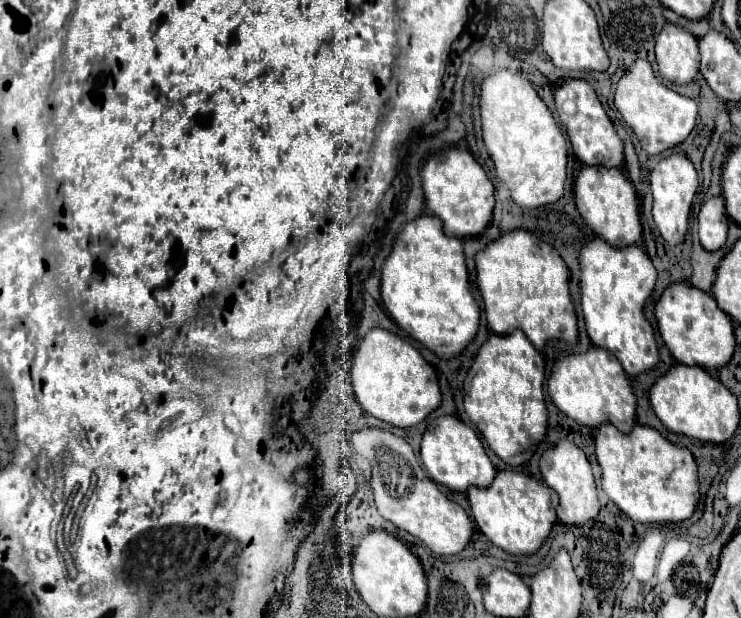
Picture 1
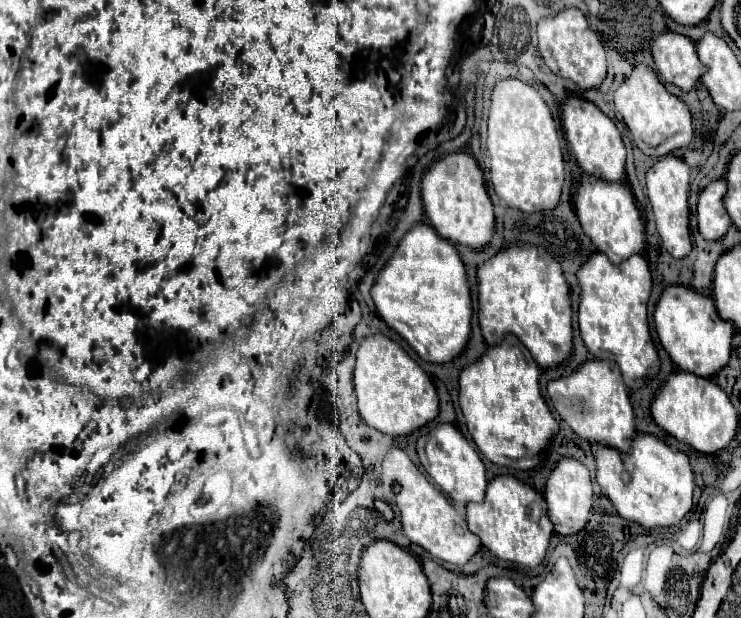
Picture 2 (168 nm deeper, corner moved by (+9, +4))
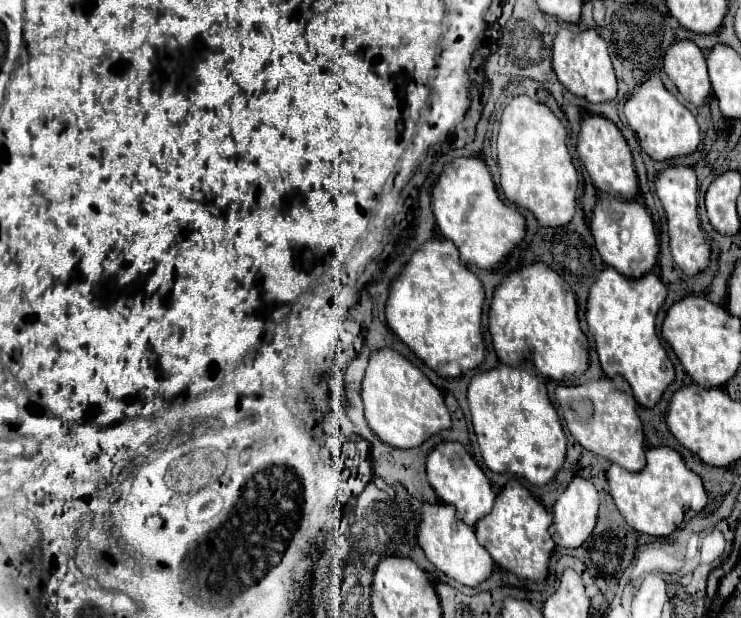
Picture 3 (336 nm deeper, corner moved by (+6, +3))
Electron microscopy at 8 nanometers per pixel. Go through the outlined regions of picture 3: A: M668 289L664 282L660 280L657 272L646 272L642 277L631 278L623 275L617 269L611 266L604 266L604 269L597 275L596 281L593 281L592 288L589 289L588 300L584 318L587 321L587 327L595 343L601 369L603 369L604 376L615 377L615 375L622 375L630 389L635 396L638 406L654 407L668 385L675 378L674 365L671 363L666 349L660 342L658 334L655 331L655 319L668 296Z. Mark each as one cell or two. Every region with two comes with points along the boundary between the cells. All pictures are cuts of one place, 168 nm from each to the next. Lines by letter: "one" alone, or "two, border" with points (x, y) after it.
A: one

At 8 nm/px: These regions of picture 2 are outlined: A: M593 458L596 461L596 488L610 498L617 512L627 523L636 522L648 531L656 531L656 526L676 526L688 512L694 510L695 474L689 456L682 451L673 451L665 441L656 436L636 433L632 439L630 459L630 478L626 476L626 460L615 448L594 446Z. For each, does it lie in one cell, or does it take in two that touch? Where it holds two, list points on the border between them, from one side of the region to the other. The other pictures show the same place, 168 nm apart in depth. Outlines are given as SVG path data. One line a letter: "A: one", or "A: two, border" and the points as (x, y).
A: one

